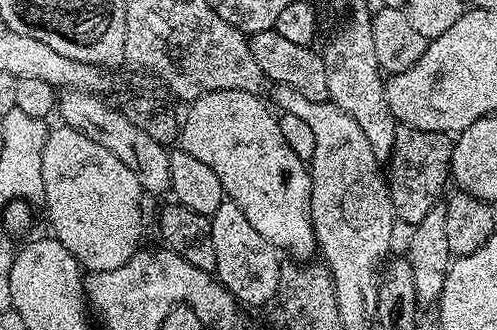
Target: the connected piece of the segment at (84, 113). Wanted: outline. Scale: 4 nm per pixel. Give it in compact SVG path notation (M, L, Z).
M64 90L58 98L59 121L65 126L81 130L83 134L91 135L97 142L103 144L107 150L114 152L134 176L138 176L138 184L145 195L168 194L171 184L169 147L153 137L148 136L142 128L130 124L130 120L123 115L120 108L111 106L98 94L91 94L85 90Z

